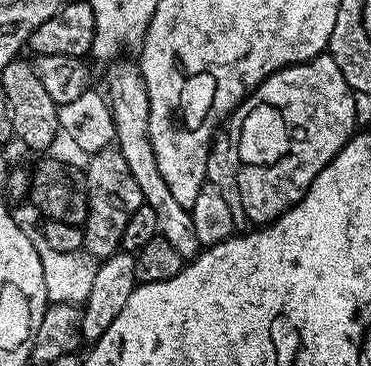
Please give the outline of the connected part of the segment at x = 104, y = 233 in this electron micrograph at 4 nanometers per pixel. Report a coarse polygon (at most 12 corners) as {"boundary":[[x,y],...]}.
{"boundary":[[116,148],[87,160],[85,254],[120,250],[126,218],[144,205]]}

